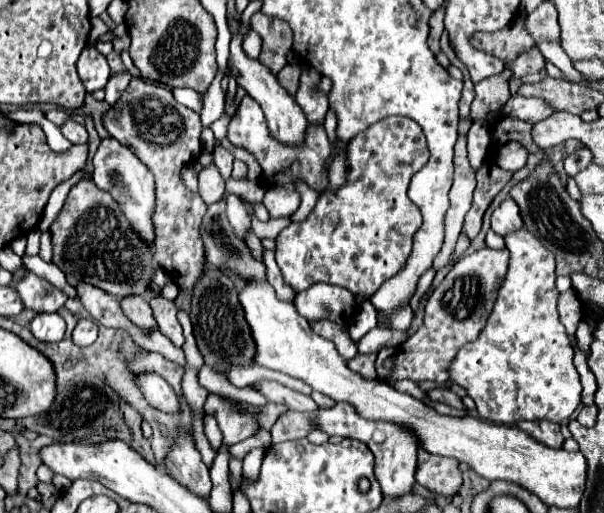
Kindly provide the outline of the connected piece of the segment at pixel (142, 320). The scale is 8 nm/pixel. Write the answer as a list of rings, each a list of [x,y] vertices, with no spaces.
[[[130,297],[130,299],[122,299],[122,311],[124,315],[140,329],[146,329],[146,331],[154,331],[158,329],[158,323],[156,319],[152,317],[152,311],[150,311],[150,305],[142,299],[142,297]]]

